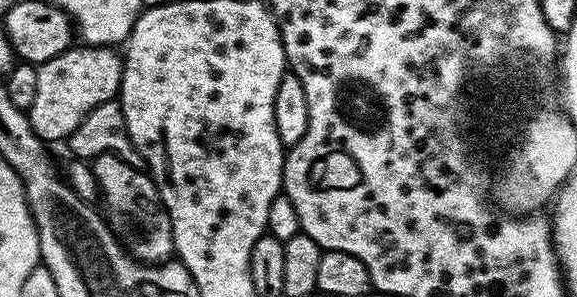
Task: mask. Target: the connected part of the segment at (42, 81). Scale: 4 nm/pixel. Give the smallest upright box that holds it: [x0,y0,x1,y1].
[29,45,123,145]

